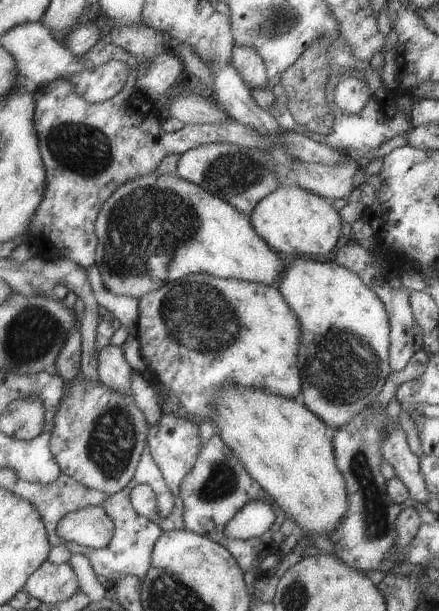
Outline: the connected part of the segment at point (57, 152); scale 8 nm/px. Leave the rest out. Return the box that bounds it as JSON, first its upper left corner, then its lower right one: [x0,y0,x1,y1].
[26,37,345,380]

